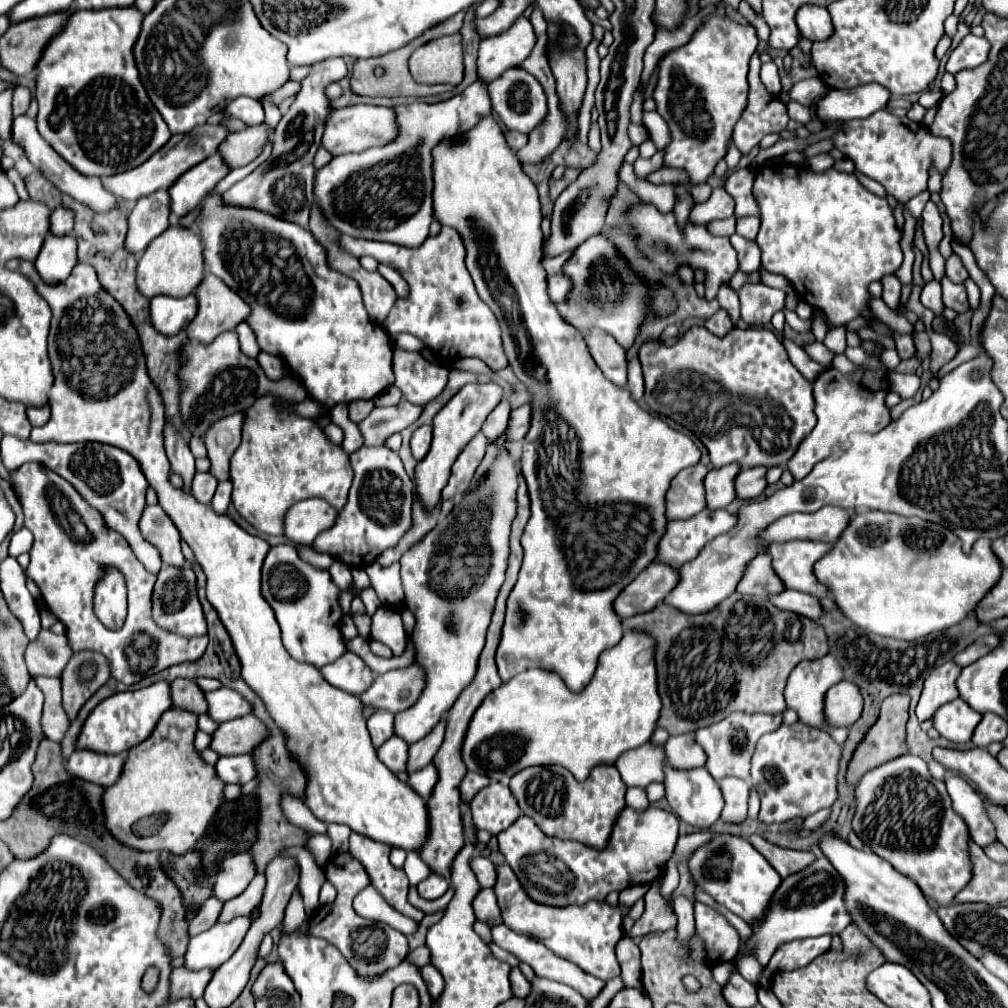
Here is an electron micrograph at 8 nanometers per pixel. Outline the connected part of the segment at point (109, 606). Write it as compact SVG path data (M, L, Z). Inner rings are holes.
M109 568L95 584L93 610L107 628L121 628L127 616L127 586L117 568Z

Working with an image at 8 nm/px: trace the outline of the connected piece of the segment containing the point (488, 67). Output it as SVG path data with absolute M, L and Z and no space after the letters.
M519 16L511 24L511 28L503 30L501 34L483 38L477 58L479 78L491 82L499 78L505 70L519 66L519 62L523 62L531 54L535 42L535 30L525 16Z

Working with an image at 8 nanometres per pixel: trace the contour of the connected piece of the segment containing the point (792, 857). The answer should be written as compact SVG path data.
M751 834L749 842L755 846L757 852L761 852L765 856L765 860L777 870L777 874L781 878L795 874L795 872L803 870L805 866L809 866L811 862L815 862L813 852L799 852L799 850L791 850L791 848L781 848L781 846L767 842L759 834Z

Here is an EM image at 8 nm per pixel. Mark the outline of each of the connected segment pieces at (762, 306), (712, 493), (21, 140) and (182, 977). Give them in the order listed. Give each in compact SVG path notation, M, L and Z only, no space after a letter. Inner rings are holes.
M743 284L739 290L741 300L741 320L749 326L767 324L777 310L783 310L785 292L765 286L765 284Z
M725 466L719 470L711 470L703 484L705 484L705 494L707 494L707 508L709 510L719 510L731 504L735 498L735 486L733 480L739 472L739 466Z
M27 116L15 118L15 122L13 122L13 142L21 144L23 152L31 160L31 164L63 194L69 194L71 198L75 198L77 202L83 202L85 206L89 206L95 212L111 212L115 208L121 208L119 198L115 198L111 192L107 192L99 178L79 174L71 164L67 164L63 158L59 158L59 154L55 154L55 150L51 150L51 146L47 146L47 142L43 142L43 138L39 136L39 132L35 128L35 120L31 120Z
M175 968L169 976L169 998L179 1000L179 998L201 998L207 982L211 980L211 970L183 970Z

